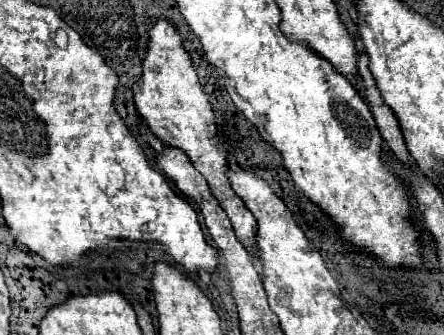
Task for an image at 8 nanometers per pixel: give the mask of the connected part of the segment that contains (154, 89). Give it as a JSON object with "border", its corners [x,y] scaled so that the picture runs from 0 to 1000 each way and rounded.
{"border":[[[365,51],[351,69],[333,75],[333,140],[320,182],[320,230],[297,254],[297,272],[302,272],[302,307],[311,319],[311,337],[329,355],[342,397],[369,427],[387,439],[405,439],[410,451],[423,457],[441,504],[464,528],[482,588],[491,594],[509,642],[518,648],[532,707],[568,755],[577,654],[568,648],[550,600],[532,588],[505,516],[505,493],[514,487],[514,469],[500,451],[491,403],[486,403],[486,361],[482,361],[477,313],[450,260],[446,218],[432,200],[428,158],[414,146],[410,110],[401,87],[387,75],[387,63],[374,63]]]}

